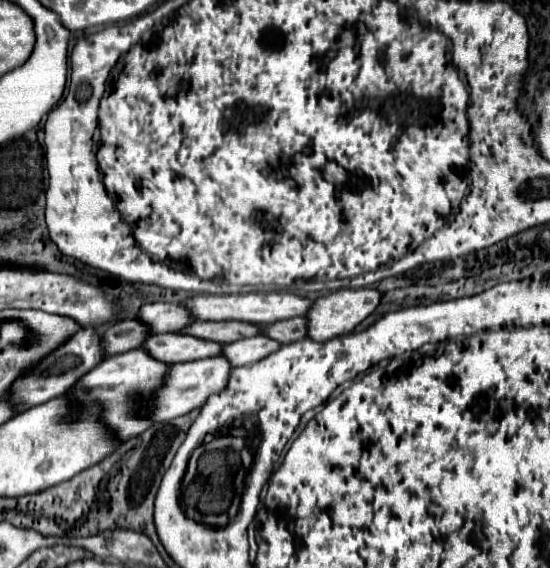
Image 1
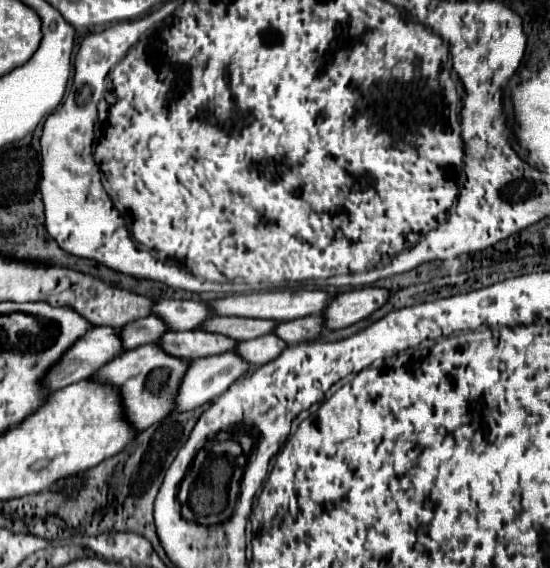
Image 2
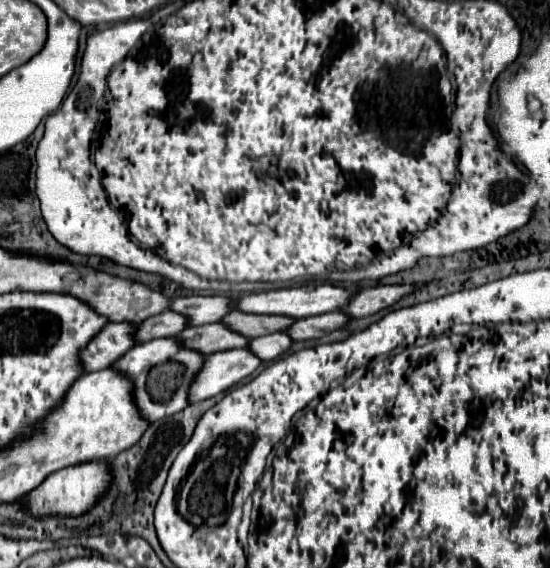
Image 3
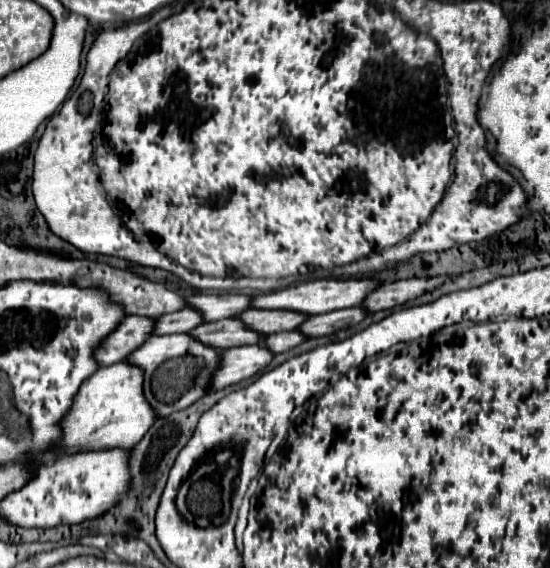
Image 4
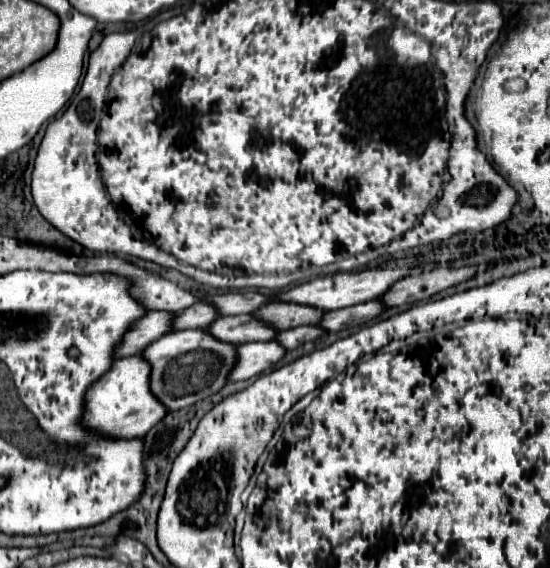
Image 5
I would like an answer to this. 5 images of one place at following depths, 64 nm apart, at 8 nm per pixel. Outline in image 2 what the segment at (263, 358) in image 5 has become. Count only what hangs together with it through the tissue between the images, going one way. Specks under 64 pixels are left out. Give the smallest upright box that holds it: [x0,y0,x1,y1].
[174,352,248,412]

